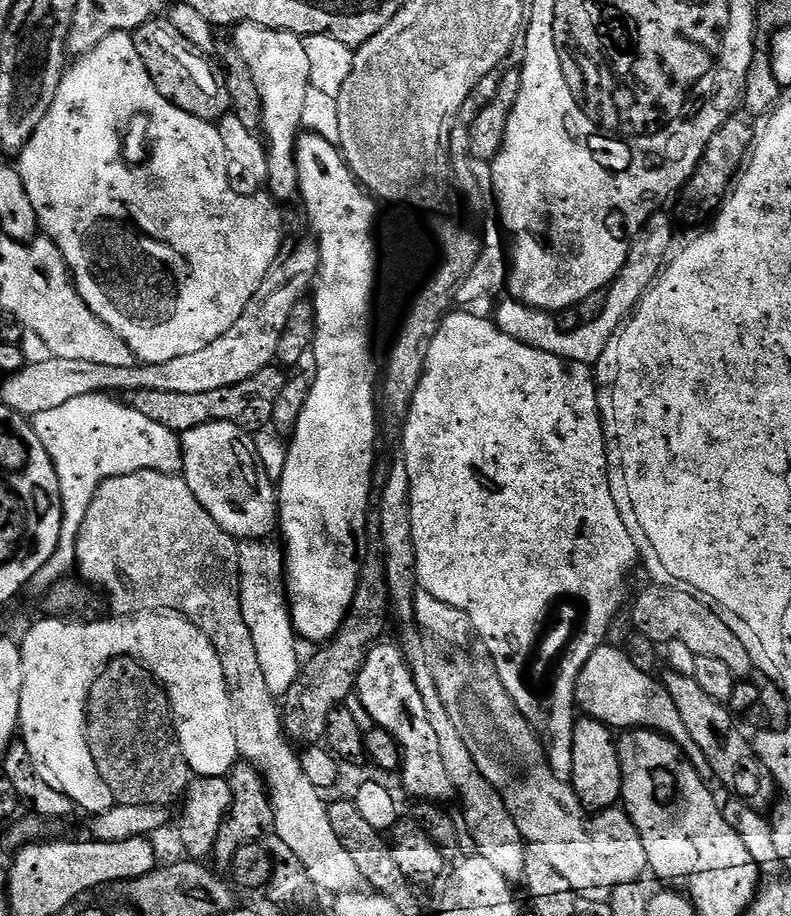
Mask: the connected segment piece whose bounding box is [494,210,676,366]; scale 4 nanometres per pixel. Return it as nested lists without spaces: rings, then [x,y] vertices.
[[[658,210],[643,225],[640,232],[633,237],[630,250],[627,252],[627,260],[622,270],[605,289],[606,296],[600,303],[600,312],[592,321],[581,323],[574,332],[560,332],[556,329],[557,320],[545,309],[532,308],[519,300],[506,298],[496,310],[494,322],[501,332],[508,337],[530,346],[532,349],[542,350],[544,353],[554,354],[568,363],[586,364],[589,366],[603,356],[607,346],[611,345],[612,339],[620,330],[625,320],[635,311],[641,297],[655,283],[655,279],[663,269],[664,253],[670,240],[676,233],[673,217],[664,210]]]

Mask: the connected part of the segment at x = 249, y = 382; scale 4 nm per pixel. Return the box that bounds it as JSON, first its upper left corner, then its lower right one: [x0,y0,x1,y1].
[127,366,285,434]

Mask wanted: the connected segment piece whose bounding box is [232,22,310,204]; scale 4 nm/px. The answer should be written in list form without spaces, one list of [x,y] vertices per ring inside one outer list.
[[[240,22],[235,25],[236,28],[232,32],[232,40],[236,43],[234,48],[235,55],[242,58],[242,62],[246,62],[246,66],[250,70],[250,78],[254,82],[254,86],[258,88],[258,98],[260,99],[260,125],[264,128],[266,147],[268,149],[267,156],[267,189],[269,195],[279,203],[293,200],[299,195],[299,184],[297,164],[296,164],[296,141],[299,140],[302,130],[302,106],[304,106],[306,94],[310,87],[310,58],[306,58],[306,48],[303,39],[295,36],[292,32],[284,32],[282,30],[270,30],[266,26],[258,26],[257,24],[249,24]]]

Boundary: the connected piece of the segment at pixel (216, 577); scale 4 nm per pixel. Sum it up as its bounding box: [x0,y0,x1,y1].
[76,470,364,893]

